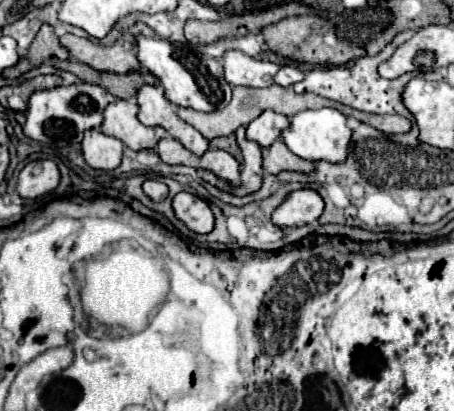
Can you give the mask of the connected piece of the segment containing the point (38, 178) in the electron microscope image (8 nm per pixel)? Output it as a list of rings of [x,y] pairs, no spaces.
[[[34,160],[22,168],[16,192],[22,198],[38,198],[46,192],[52,192],[58,186],[58,182],[60,172],[52,160]]]

